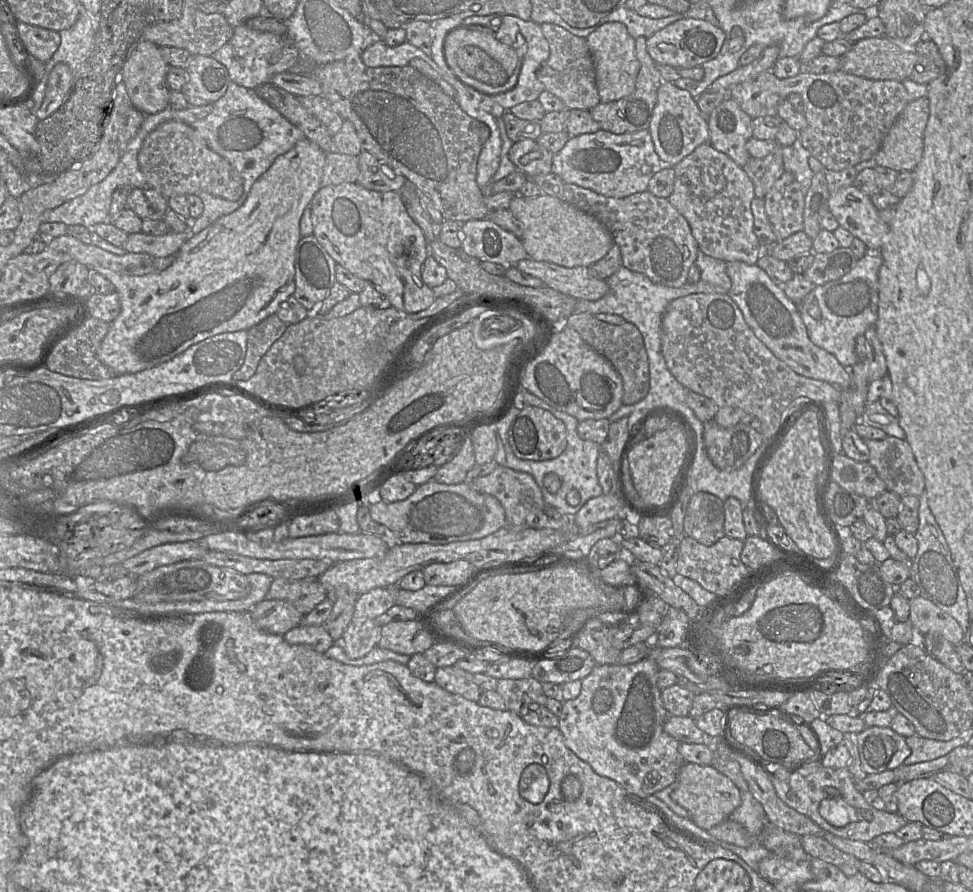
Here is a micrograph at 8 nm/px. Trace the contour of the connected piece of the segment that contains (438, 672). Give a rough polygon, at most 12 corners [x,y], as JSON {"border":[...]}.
{"border":[[454,665],[435,669],[434,683],[477,702],[473,674]]}

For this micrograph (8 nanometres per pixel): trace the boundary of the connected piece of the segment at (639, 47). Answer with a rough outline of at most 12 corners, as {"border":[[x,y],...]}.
{"border":[[635,39],[640,68],[634,92],[589,110],[602,130],[649,129],[662,77]]}

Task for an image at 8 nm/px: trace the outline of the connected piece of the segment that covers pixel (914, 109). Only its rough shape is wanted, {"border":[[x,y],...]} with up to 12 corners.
{"border":[[927,97],[898,116],[873,158],[914,171],[923,155]]}

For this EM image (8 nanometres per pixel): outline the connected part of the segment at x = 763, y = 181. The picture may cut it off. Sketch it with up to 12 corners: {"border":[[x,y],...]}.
{"border":[[782,146],[742,168],[764,198],[784,173]]}

